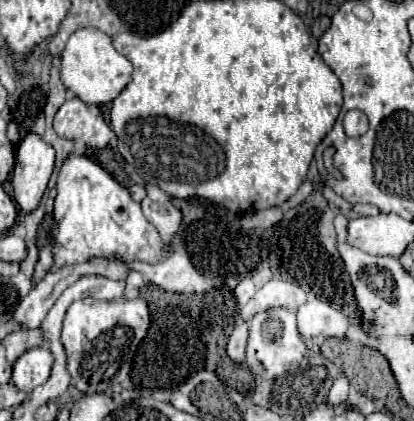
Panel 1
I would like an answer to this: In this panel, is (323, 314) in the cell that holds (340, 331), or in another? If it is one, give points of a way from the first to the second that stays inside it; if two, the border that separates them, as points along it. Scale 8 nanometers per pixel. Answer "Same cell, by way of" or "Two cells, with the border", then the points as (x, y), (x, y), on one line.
Same cell, by way of (335, 318)

